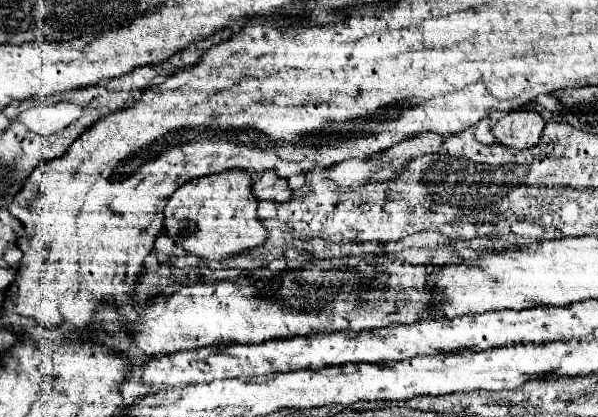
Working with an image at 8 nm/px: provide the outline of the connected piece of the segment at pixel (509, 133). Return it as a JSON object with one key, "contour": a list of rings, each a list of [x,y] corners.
{"contour":[[[511,111],[493,125],[493,133],[501,145],[515,149],[529,149],[539,143],[543,131],[543,117],[535,111]]]}

